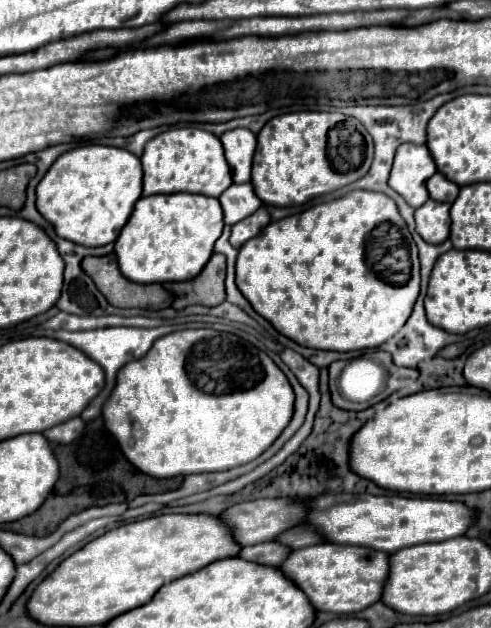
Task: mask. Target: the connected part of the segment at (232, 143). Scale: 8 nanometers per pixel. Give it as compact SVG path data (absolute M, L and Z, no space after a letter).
M233 129L219 139L225 147L225 159L231 167L233 183L247 183L251 179L251 159L257 145L255 135L249 129Z

